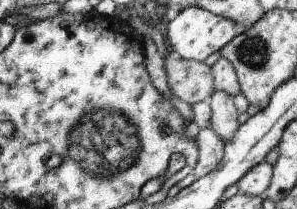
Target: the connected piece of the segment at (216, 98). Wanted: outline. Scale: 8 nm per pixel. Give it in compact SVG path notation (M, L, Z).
M216 91L208 101L212 109L210 128L217 133L223 143L229 143L241 127L237 120L240 113L233 104L233 98L225 91Z

